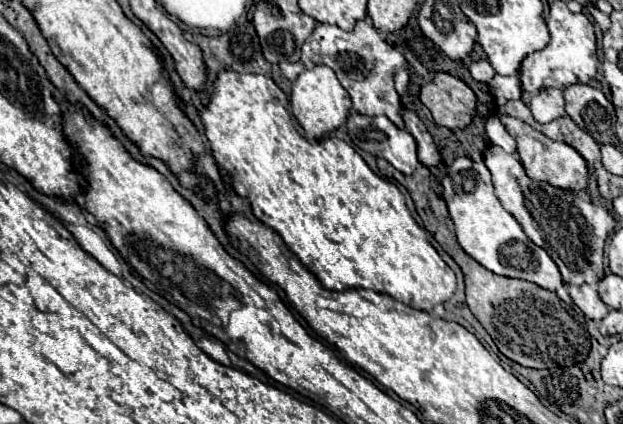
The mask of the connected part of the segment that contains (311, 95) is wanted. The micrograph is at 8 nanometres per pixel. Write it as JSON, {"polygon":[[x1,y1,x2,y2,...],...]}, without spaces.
{"polygon":[[315,66,305,70,295,82,291,92,291,110,301,128,305,130,307,140,319,140,331,130,337,130,341,124,347,122,347,116,351,112,351,98,347,90,337,80,335,72,327,66]]}

